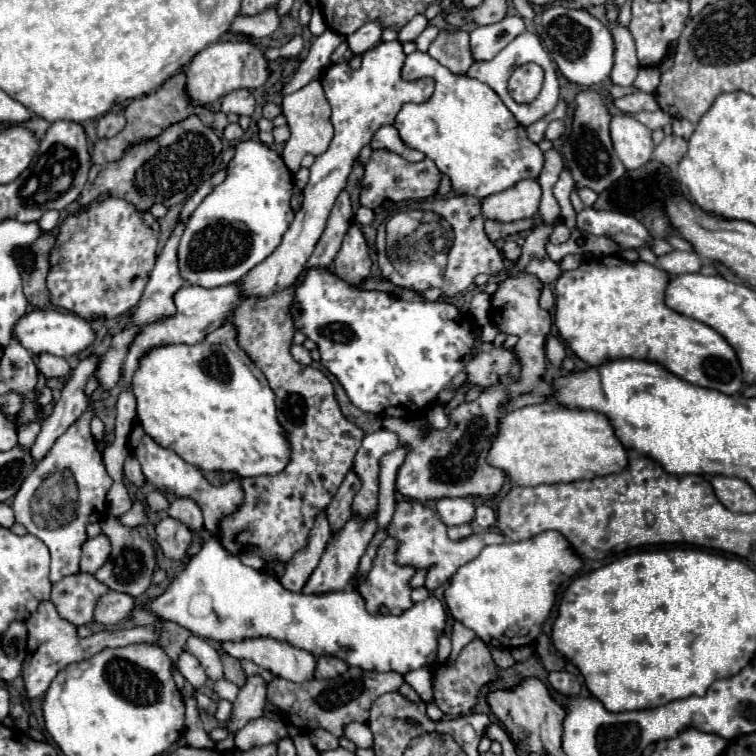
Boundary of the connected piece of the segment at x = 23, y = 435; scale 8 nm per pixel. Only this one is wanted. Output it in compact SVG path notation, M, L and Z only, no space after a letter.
M40 420L22 424L20 430L18 430L18 444L20 444L22 448L30 448L30 446L34 444L38 432L40 432Z

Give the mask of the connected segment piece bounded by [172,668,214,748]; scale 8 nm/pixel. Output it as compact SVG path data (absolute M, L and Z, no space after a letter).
M174 668L172 674L174 674L176 686L184 694L184 702L186 702L186 730L184 730L184 738L186 738L188 746L214 748L214 742L210 740L210 736L204 730L204 724L200 720L200 712L198 712L198 704L196 704L196 696L194 696L194 692L196 692L194 686L190 682L186 682L186 678L176 668Z

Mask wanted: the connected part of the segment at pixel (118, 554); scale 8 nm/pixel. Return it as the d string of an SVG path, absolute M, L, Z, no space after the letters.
M106 516L100 526L102 526L102 534L110 540L112 552L106 564L94 576L100 582L104 582L110 590L116 590L116 592L126 592L130 596L134 596L134 592L146 592L156 568L156 550L150 544L150 540L142 536L138 528L122 526L116 516Z

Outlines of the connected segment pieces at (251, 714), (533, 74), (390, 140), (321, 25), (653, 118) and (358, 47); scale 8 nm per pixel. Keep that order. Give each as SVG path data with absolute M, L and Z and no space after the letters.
M258 674L248 676L246 684L240 688L240 694L234 702L234 716L228 720L228 730L236 732L246 722L260 718L266 706L266 680Z
M524 64L518 66L512 72L510 78L510 94L516 102L530 102L534 100L534 96L538 96L540 88L542 88L542 68L538 68L538 64Z
M382 126L382 128L374 134L370 146L372 146L372 150L390 150L390 152L402 156L402 158L412 158L412 162L422 160L422 152L406 146L394 126Z
M314 8L312 10L312 20L310 20L310 32L314 34L314 36L320 36L324 30L326 30L326 22L324 22L324 16L322 16L322 12L318 10L318 8Z
M656 110L656 112L640 112L640 114L634 114L634 118L638 118L642 124L646 124L650 130L656 130L656 128L662 128L666 124L672 124L672 116L662 112L662 110Z
M368 22L358 32L348 36L348 46L354 54L364 54L366 50L374 48L380 42L382 36L382 24L380 22Z

